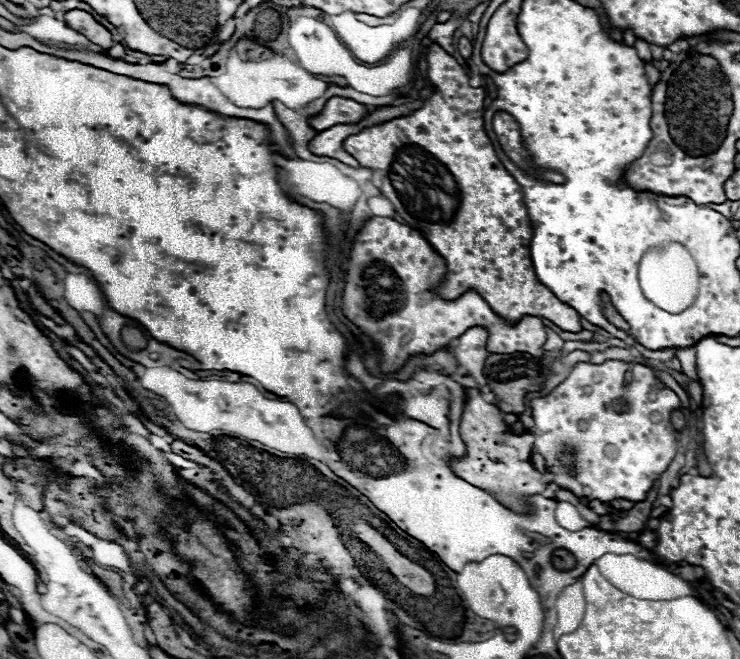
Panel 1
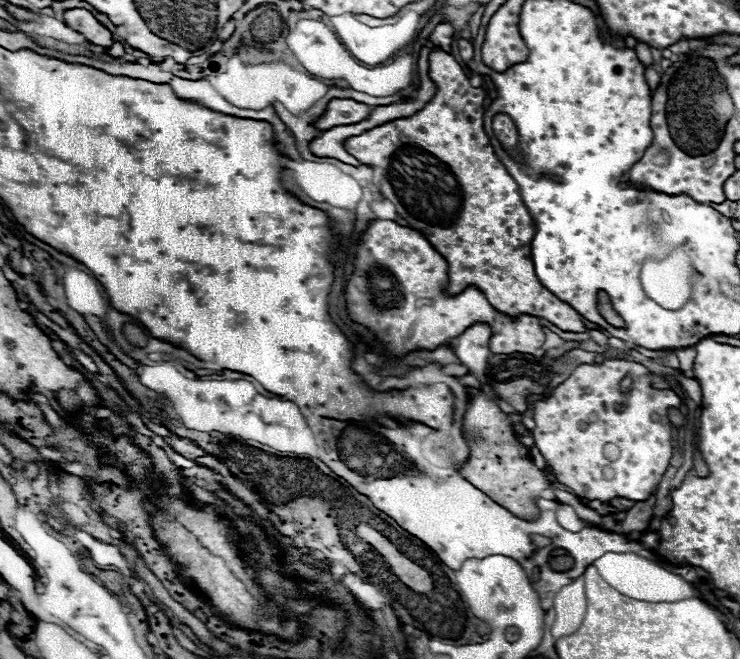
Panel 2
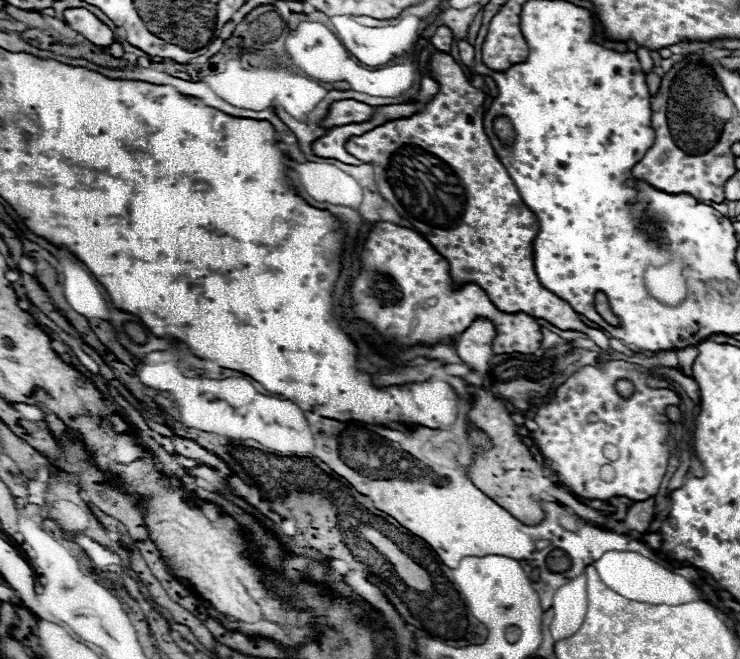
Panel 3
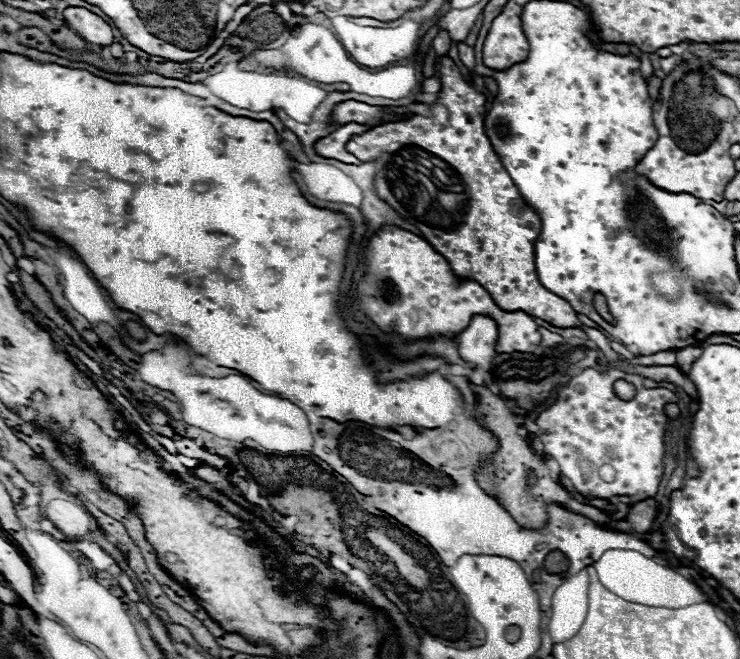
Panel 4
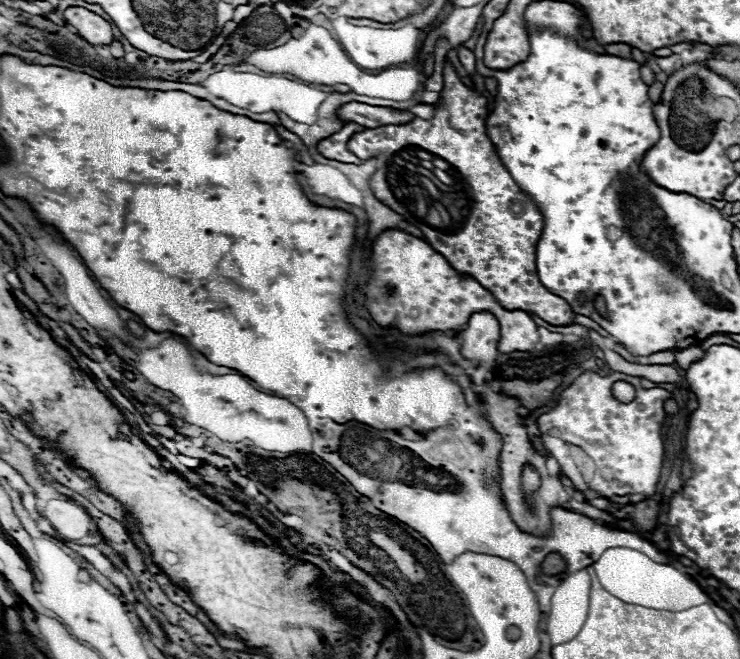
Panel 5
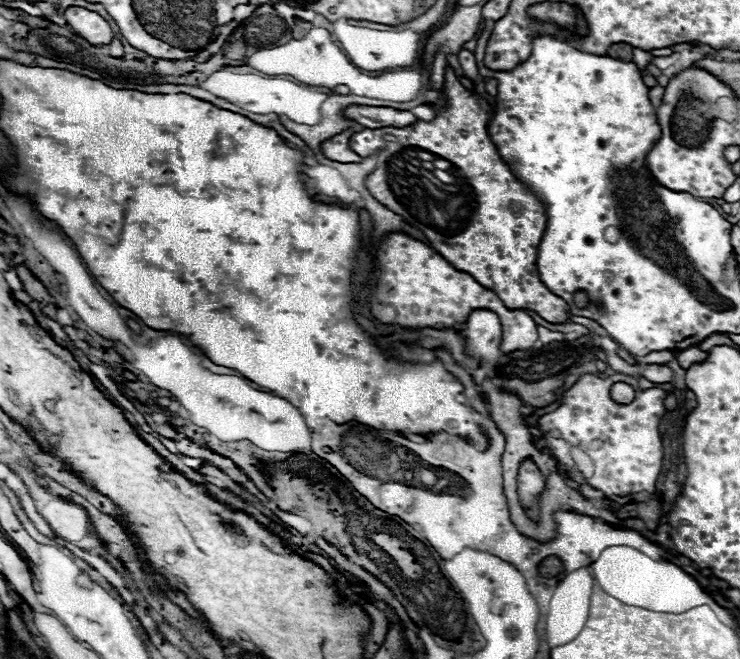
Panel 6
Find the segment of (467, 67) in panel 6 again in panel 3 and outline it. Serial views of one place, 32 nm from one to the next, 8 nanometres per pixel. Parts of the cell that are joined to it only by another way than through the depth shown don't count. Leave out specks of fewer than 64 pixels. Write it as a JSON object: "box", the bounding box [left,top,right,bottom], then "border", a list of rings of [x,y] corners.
{"box":[458,40,474,66],"border":[[[458,40],[458,50],[460,50],[460,60],[466,66],[470,66],[472,60],[474,60],[474,48],[472,48],[472,44],[468,44],[466,40]]]}

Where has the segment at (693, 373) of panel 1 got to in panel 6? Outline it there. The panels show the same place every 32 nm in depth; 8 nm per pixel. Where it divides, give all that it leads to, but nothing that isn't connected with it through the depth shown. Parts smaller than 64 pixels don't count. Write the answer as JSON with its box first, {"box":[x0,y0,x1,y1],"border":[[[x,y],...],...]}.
{"box":[676,346,706,370],"border":[[[690,346],[690,348],[686,348],[686,350],[680,350],[680,352],[676,352],[676,360],[678,360],[678,364],[684,368],[684,370],[688,370],[692,364],[696,364],[696,362],[702,362],[706,358],[706,352],[702,352],[698,346]]]}

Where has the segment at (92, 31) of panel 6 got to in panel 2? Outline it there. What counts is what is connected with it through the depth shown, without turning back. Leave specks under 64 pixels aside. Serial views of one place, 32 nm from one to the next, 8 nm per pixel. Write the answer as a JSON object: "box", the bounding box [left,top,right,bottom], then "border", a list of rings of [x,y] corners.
{"box":[64,8,114,48],"border":[[[72,8],[72,10],[66,10],[64,12],[64,22],[86,36],[88,42],[96,44],[96,46],[102,46],[102,48],[110,48],[114,44],[112,40],[112,32],[102,26],[88,10],[82,10],[82,8]]]}

